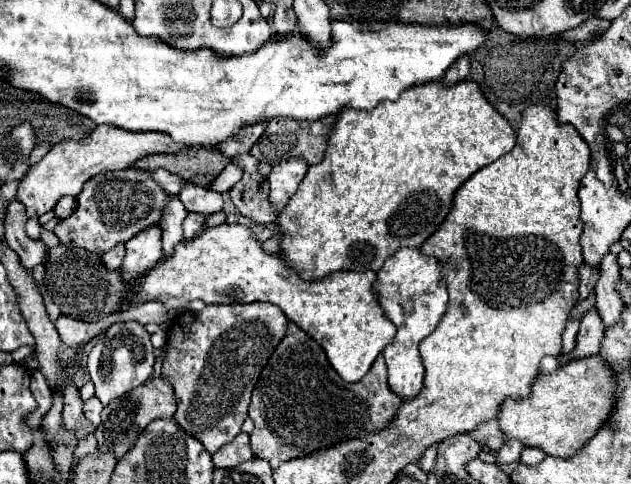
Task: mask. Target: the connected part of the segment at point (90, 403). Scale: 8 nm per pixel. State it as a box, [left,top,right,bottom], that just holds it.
[83,398,103,424]

